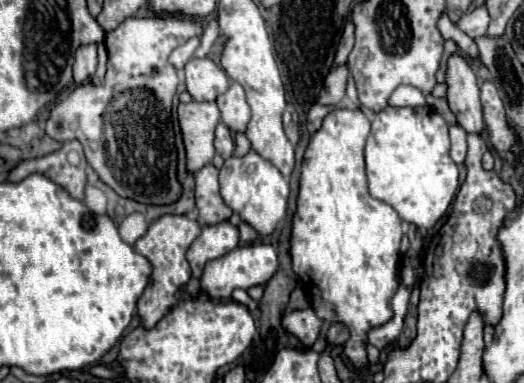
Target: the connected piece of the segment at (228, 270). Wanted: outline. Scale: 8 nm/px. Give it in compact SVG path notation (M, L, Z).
M247 244L239 246L237 250L211 260L205 264L205 270L201 274L201 288L211 296L211 298L229 298L235 288L251 288L255 284L263 284L273 278L273 274L279 268L279 256L277 250L271 244Z

